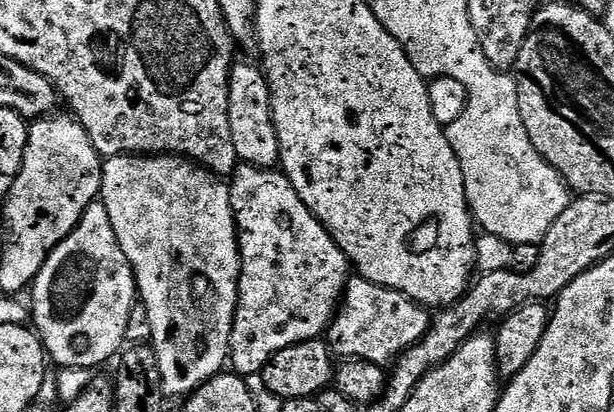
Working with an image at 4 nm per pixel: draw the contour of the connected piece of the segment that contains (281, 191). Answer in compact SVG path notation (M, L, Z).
M240 163L236 165L235 172L230 174L229 188L231 191L231 210L235 213L235 224L239 238L239 295L235 300L235 318L231 320L229 365L236 374L248 375L247 373L253 372L254 369L255 372L262 370L263 364L279 349L295 345L299 341L316 340L326 330L337 307L337 302L340 300L341 294L349 280L349 262L341 251L341 247L337 247L337 243L329 235L326 227L315 218L313 211L309 211L309 207L303 202L301 195L297 195L297 191L292 187L286 173L276 171L274 168L262 169L256 165Z

